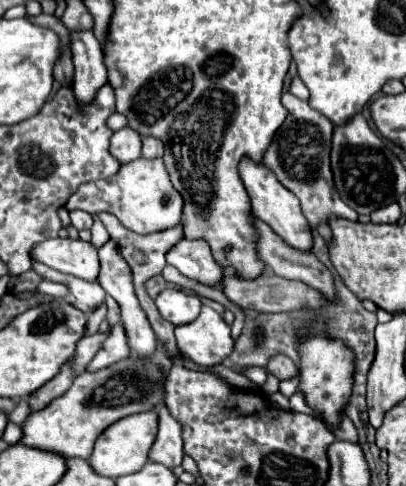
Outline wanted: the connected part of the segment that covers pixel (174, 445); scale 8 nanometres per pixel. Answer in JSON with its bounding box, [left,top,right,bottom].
[149,406,181,468]

